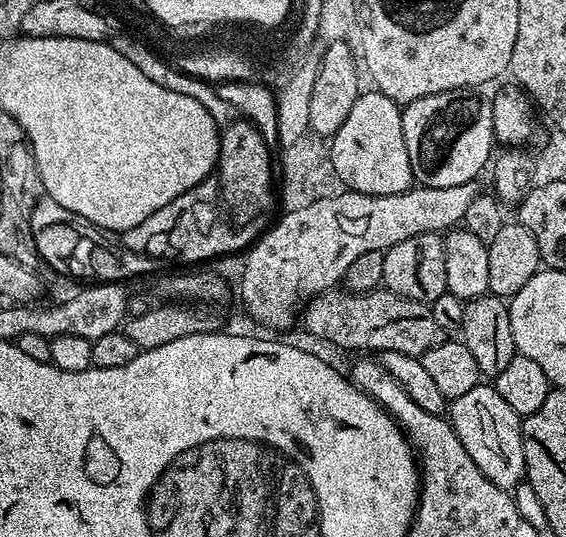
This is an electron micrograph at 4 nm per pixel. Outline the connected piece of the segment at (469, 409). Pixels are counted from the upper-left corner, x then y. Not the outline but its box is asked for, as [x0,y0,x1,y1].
[450,383,526,491]

